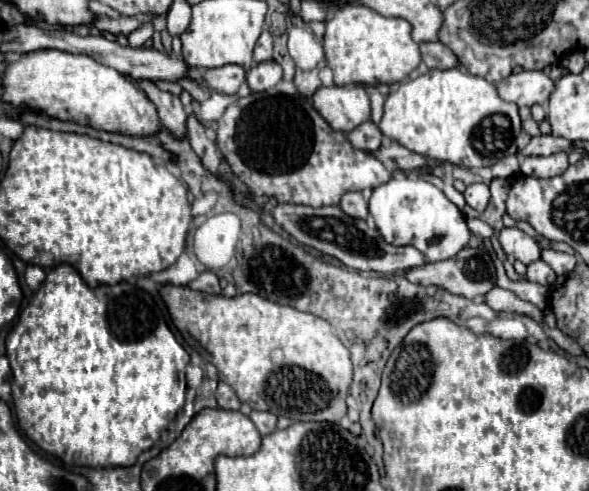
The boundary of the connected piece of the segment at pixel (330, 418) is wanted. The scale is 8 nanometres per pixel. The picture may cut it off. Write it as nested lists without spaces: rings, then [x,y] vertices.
[[[163,284],[159,290],[169,316],[173,320],[173,324],[182,334],[186,342],[194,348],[197,352],[209,352],[211,354],[211,364],[217,368],[219,372],[219,380],[223,380],[225,384],[229,384],[235,392],[237,398],[241,402],[247,402],[253,410],[271,410],[275,416],[287,416],[291,420],[299,420],[299,422],[339,422],[345,414],[347,414],[347,406],[345,406],[345,396],[349,392],[349,384],[353,380],[353,364],[351,364],[351,354],[349,350],[343,346],[343,342],[333,334],[331,324],[325,322],[319,316],[313,316],[309,312],[299,312],[291,306],[283,306],[283,304],[275,304],[267,298],[261,298],[257,294],[239,294],[233,298],[225,298],[225,296],[217,296],[217,294],[205,294],[205,292],[195,292],[189,286],[175,286],[175,284]]]

